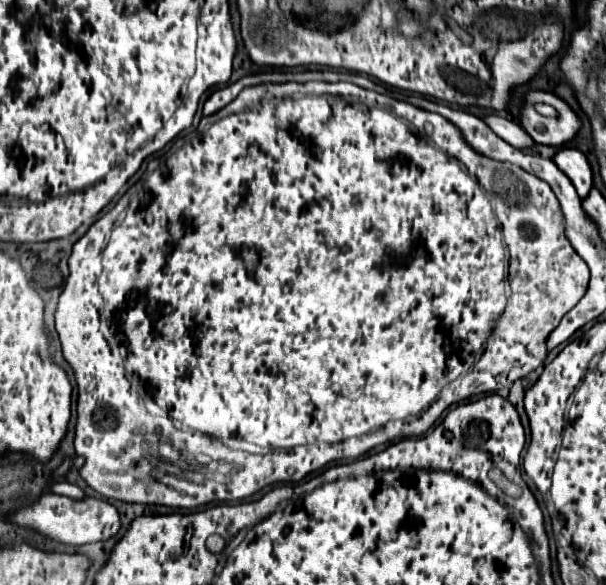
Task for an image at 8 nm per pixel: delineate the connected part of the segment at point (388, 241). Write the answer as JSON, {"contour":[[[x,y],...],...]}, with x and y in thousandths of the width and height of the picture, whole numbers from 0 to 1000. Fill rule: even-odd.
{"contour":[[[510,138],[503,145],[493,145],[493,142],[464,142],[464,145],[441,142],[441,145],[408,149],[408,152],[401,152],[394,159],[394,166],[388,173],[381,173],[371,186],[358,191],[358,200],[361,200],[358,207],[335,210],[332,217],[325,217],[325,224],[292,236],[281,256],[262,272],[257,272],[261,274],[257,289],[248,291],[246,287],[239,292],[233,304],[238,316],[228,321],[229,330],[216,344],[213,357],[205,357],[205,338],[200,338],[183,361],[173,364],[170,371],[160,374],[144,391],[144,398],[120,419],[120,432],[114,439],[114,463],[117,467],[111,474],[111,484],[107,484],[104,497],[101,497],[101,504],[97,504],[97,518],[94,518],[94,528],[91,528],[91,562],[97,569],[104,610],[117,624],[117,631],[124,638],[127,665],[130,665],[130,675],[127,675],[127,726],[124,726],[124,771],[127,771],[127,778],[140,781],[140,795],[134,798],[134,815],[144,822],[147,832],[153,832],[160,843],[167,843],[177,853],[193,853],[193,856],[210,856],[210,860],[299,867],[299,870],[322,870],[322,867],[342,863],[348,856],[391,856],[391,853],[414,850],[417,843],[424,843],[424,839],[431,839],[431,836],[437,836],[444,829],[454,829],[454,826],[493,826],[503,812],[530,802],[543,788],[561,785],[587,786],[622,761],[665,750],[665,747],[691,747],[721,720],[721,713],[744,689],[781,679],[781,668],[817,672],[823,665],[840,665],[853,648],[863,648],[876,634],[883,634],[896,621],[896,614],[903,610],[903,576],[919,559],[926,542],[936,532],[942,532],[969,497],[972,456],[946,429],[946,422],[942,422],[942,415],[939,415],[939,409],[932,402],[926,354],[922,354],[919,337],[913,333],[909,320],[899,309],[893,309],[883,299],[866,296],[863,289],[856,289],[850,282],[820,279],[814,272],[804,272],[804,268],[784,262],[767,244],[757,221],[751,214],[744,214],[738,203],[731,203],[728,197],[721,197],[721,193],[708,193],[708,190],[698,190],[691,183],[678,183],[675,176],[662,176],[662,173],[652,173],[645,166],[632,166],[632,162],[625,162],[619,156],[596,152],[596,149],[583,145],[583,142]],[[645,190],[662,190],[662,200],[649,197]],[[668,200],[682,200],[682,210],[675,210]],[[701,210],[715,214],[711,234],[701,231]],[[863,422],[866,422],[866,501],[873,501],[873,508],[866,504],[863,511],[873,515],[873,562],[847,562],[847,590],[840,590],[837,579],[830,583],[830,579],[820,579],[820,576],[810,579],[810,576],[814,576],[814,559],[820,556],[820,545],[827,542],[827,532],[833,528],[833,511],[837,511],[833,508],[833,443],[837,456],[840,456],[843,436],[850,436],[850,432],[863,436]],[[160,573],[186,573],[186,579],[160,579]],[[272,713],[279,713],[284,723],[269,726],[269,720],[279,720]]]}

